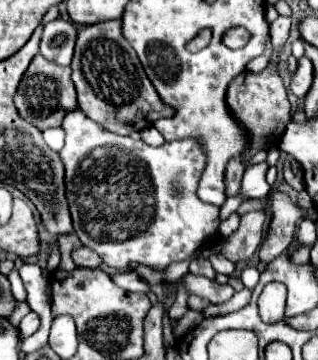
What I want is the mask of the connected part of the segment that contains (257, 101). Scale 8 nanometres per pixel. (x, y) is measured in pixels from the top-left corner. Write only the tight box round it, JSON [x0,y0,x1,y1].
[226,67,292,197]

